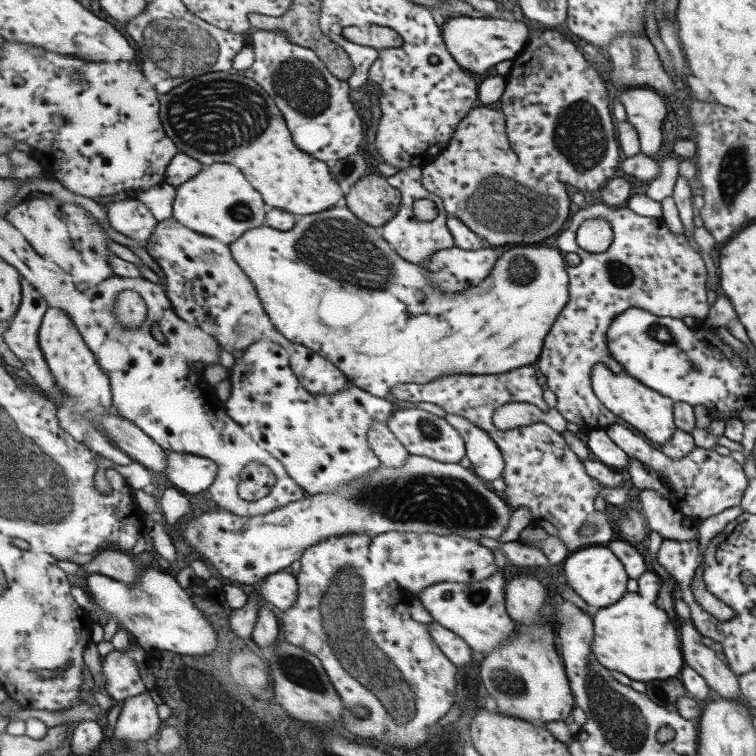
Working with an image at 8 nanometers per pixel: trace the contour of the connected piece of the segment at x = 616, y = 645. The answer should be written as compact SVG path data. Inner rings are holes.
M636 592L619 602L593 610L591 653L607 670L624 674L630 680L663 680L677 677L683 668L681 643L666 612Z

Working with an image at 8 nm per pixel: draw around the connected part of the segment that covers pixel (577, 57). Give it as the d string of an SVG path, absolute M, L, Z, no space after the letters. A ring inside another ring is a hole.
M553 29L533 30L529 46L514 59L513 70L506 75L507 88L501 98L501 108L508 119L508 137L513 150L536 176L555 174L557 180L573 189L597 190L617 170L619 150L609 118L609 100L605 84L597 72L585 62L583 52Z

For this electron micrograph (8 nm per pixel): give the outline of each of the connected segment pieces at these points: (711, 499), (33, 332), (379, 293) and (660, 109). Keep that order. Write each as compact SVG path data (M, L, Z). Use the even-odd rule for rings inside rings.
M613 422L604 428L604 431L611 442L614 442L628 457L635 458L645 466L649 466L651 470L658 472L667 487L669 496L666 499L669 505L673 510L681 513L688 522L698 525L706 518L720 514L729 507L739 505L748 481L745 480L742 464L729 455L721 456L712 448L694 446L680 459L670 459L660 451L658 446L647 438L637 436L625 426Z
M23 279L23 293L22 303L17 315L12 318L10 329L5 334L5 340L11 347L11 350L21 359L24 364L24 369L33 378L35 384L39 386L44 392L47 392L49 398L56 401L62 398L61 387L57 384L56 378L50 369L49 363L41 350L39 344L39 329L43 322L43 317L49 310L47 300L41 296L39 290L35 290L28 280Z
M345 204L332 206L324 213L299 216L295 226L288 231L282 231L265 224L257 230L249 230L245 233L245 238L239 237L235 242L230 243L230 247L238 265L255 285L259 299L275 323L277 330L280 330L281 334L284 334L285 338L290 339L291 342L303 346L307 345L311 350L331 359L348 375L348 379L353 385L381 398L389 396L395 385L409 383L424 385L439 377L452 374L508 373L513 369L520 369L523 365L539 362L551 328L569 302L568 263L563 260L563 252L559 252L557 247L532 246L531 244L515 245L500 256L500 260L492 273L479 286L472 286L463 292L456 292L456 294L447 294L438 288L438 284L432 280L432 274L423 265L409 262L409 259L403 258L384 239L384 233L379 227L363 222Z
M627 88L617 96L624 106L626 120L636 130L641 154L651 158L661 146L662 122L669 117L665 98L651 90Z

